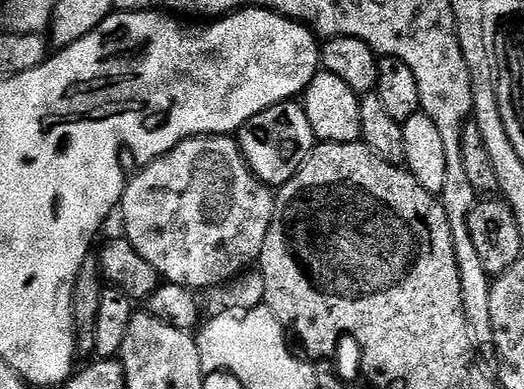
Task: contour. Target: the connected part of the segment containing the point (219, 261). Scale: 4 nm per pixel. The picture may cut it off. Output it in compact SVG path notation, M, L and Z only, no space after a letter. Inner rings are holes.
M205 135L199 139L187 139L139 170L133 179L131 176L127 180L118 208L119 214L124 214L124 227L128 230L125 231L126 237L138 253L152 257L177 255L180 264L176 271L180 274L179 282L184 285L216 283L219 279L228 281L259 260L276 201L273 188L248 168L235 138Z

